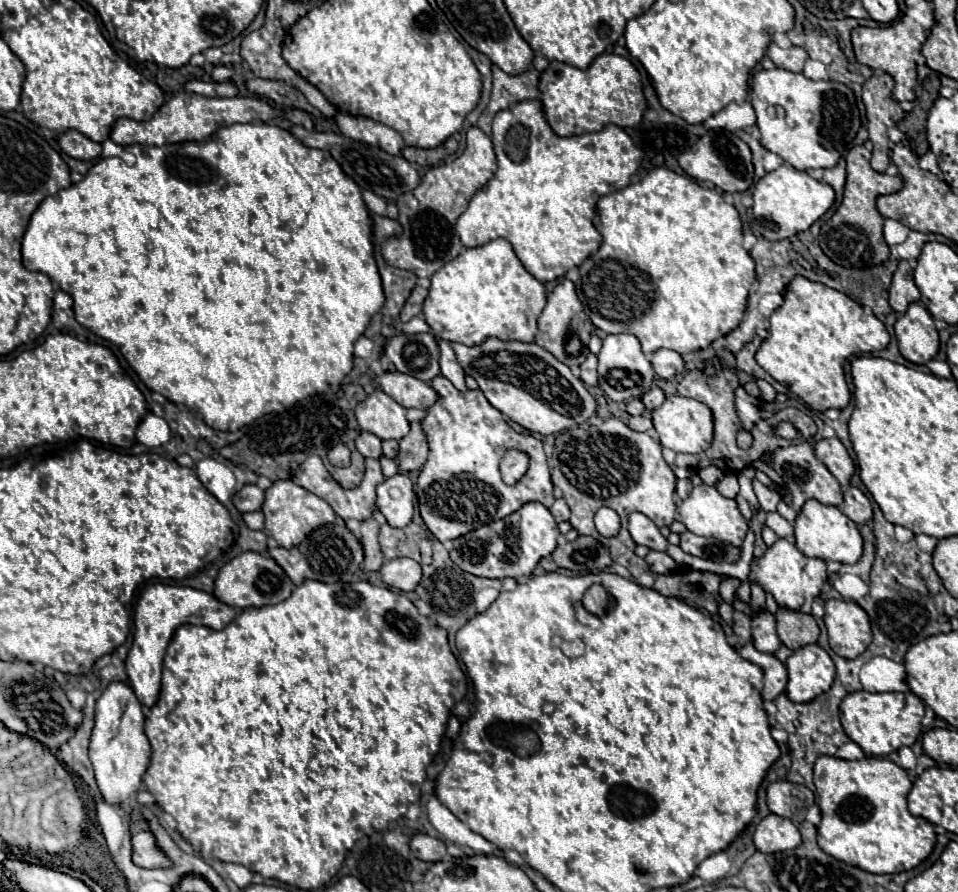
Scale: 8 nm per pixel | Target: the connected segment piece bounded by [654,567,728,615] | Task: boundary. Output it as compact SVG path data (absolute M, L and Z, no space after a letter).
M678 567L674 573L658 575L654 589L668 597L682 597L686 601L692 601L696 607L706 609L714 615L718 613L718 605L722 603L718 587L726 579L728 575Z

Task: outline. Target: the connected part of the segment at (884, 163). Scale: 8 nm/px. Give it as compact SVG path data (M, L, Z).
M874 75L862 85L862 101L866 105L868 119L868 137L874 143L870 165L876 171L886 171L890 165L890 141L886 137L886 129L896 125L904 111L892 99L894 79L890 75Z

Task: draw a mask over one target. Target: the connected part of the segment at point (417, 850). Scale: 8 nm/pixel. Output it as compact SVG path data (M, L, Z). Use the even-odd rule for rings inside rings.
M416 833L410 839L410 851L422 861L436 863L446 855L446 845L444 845L444 841L436 839L436 837L430 837L430 835L424 835L424 833Z

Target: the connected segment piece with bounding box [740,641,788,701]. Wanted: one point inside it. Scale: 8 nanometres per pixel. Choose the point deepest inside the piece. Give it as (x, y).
(775, 675)

